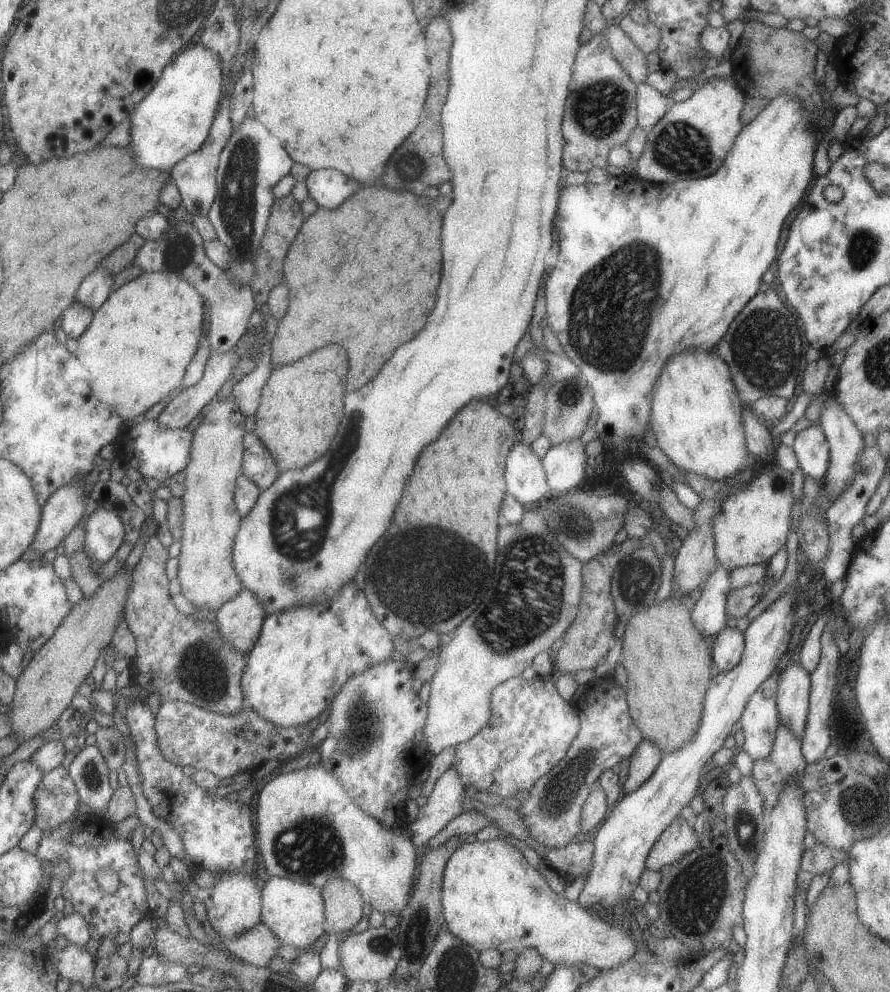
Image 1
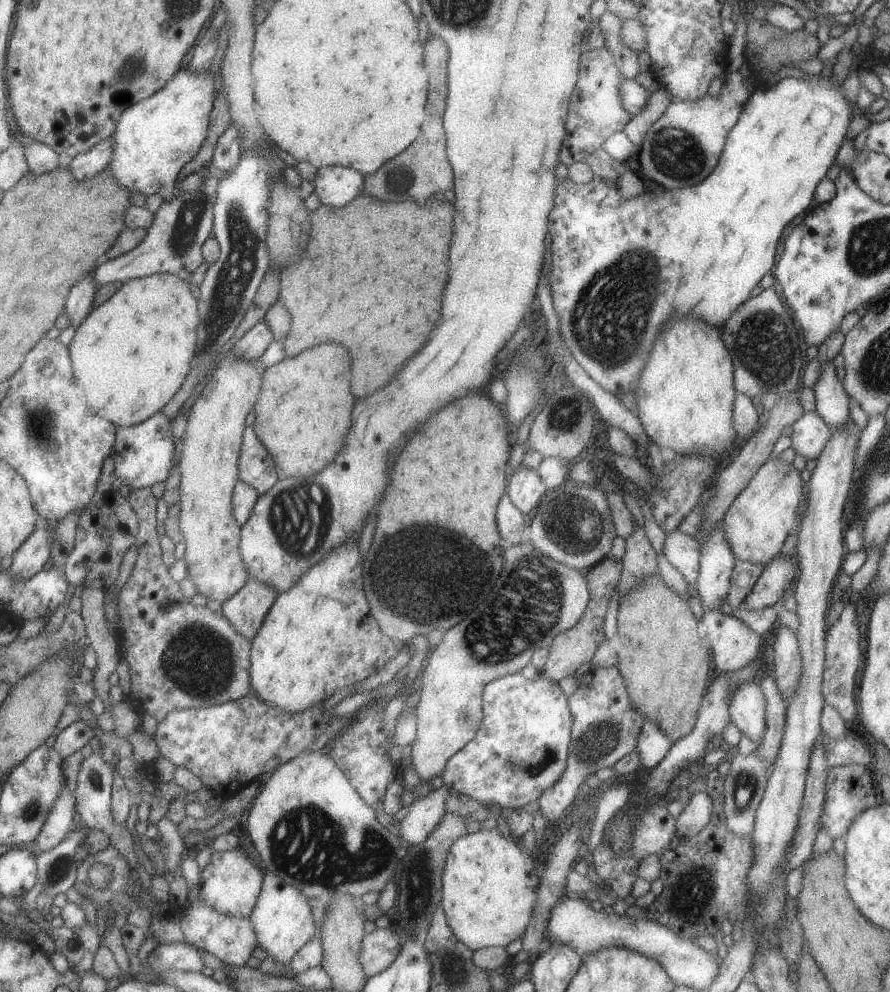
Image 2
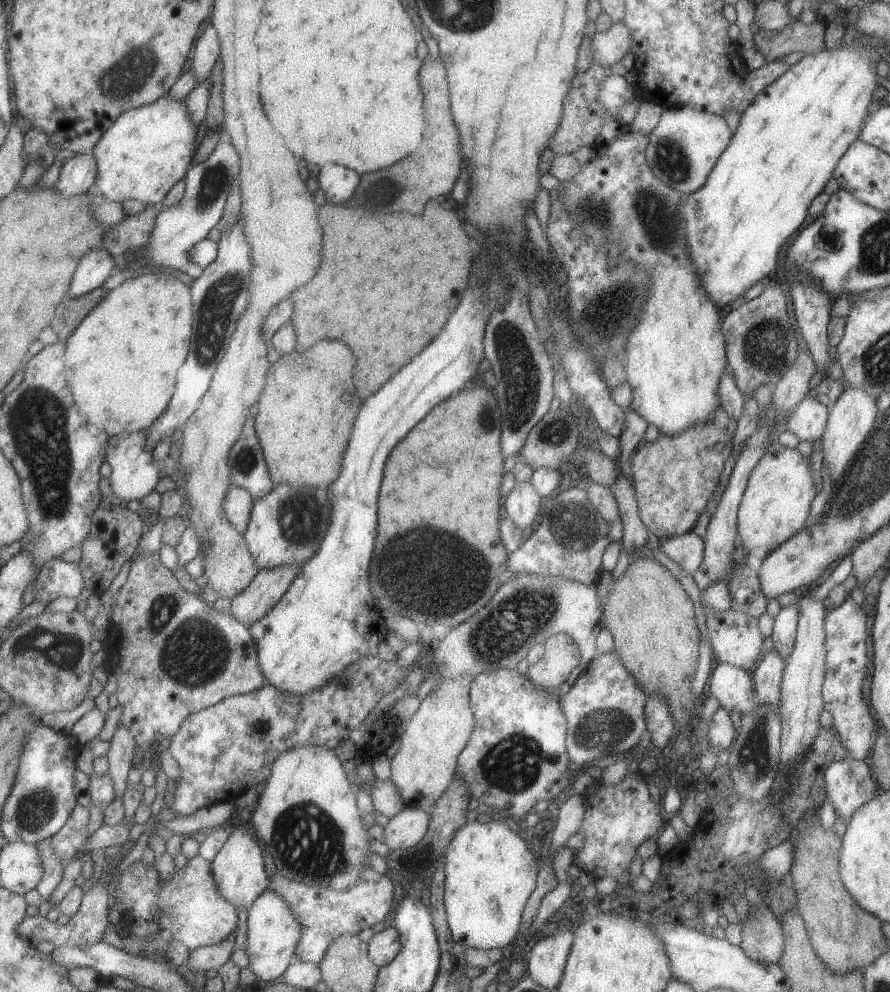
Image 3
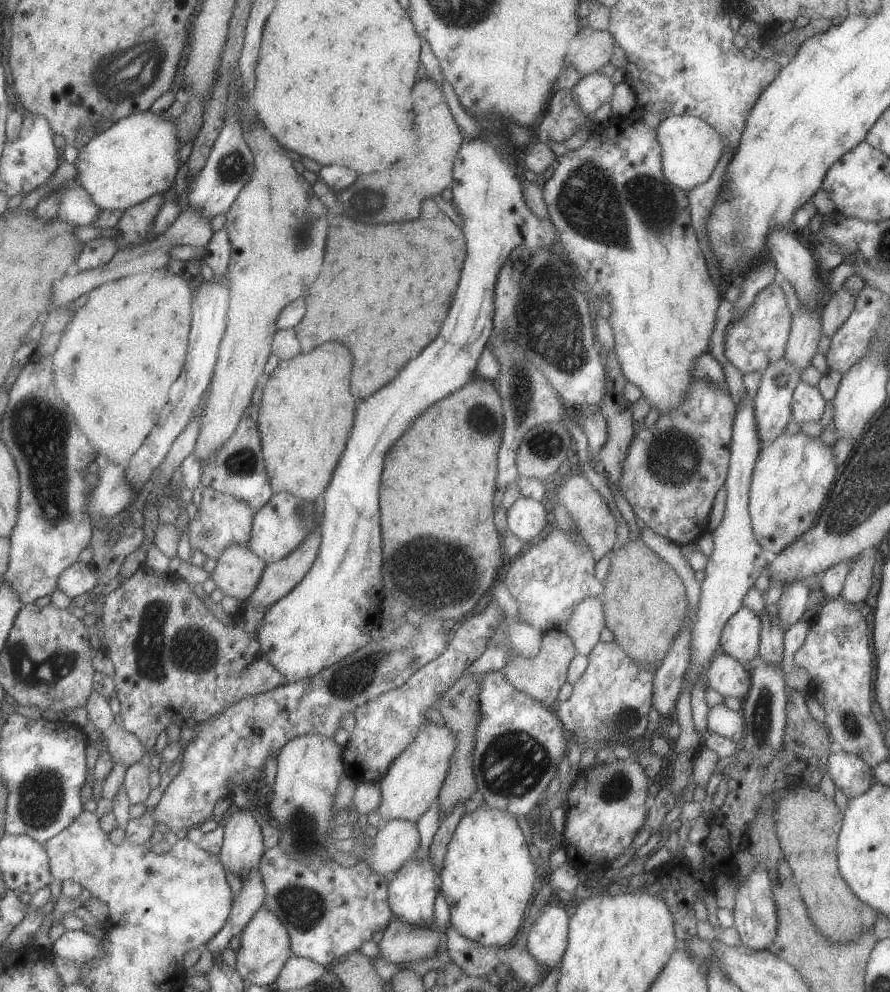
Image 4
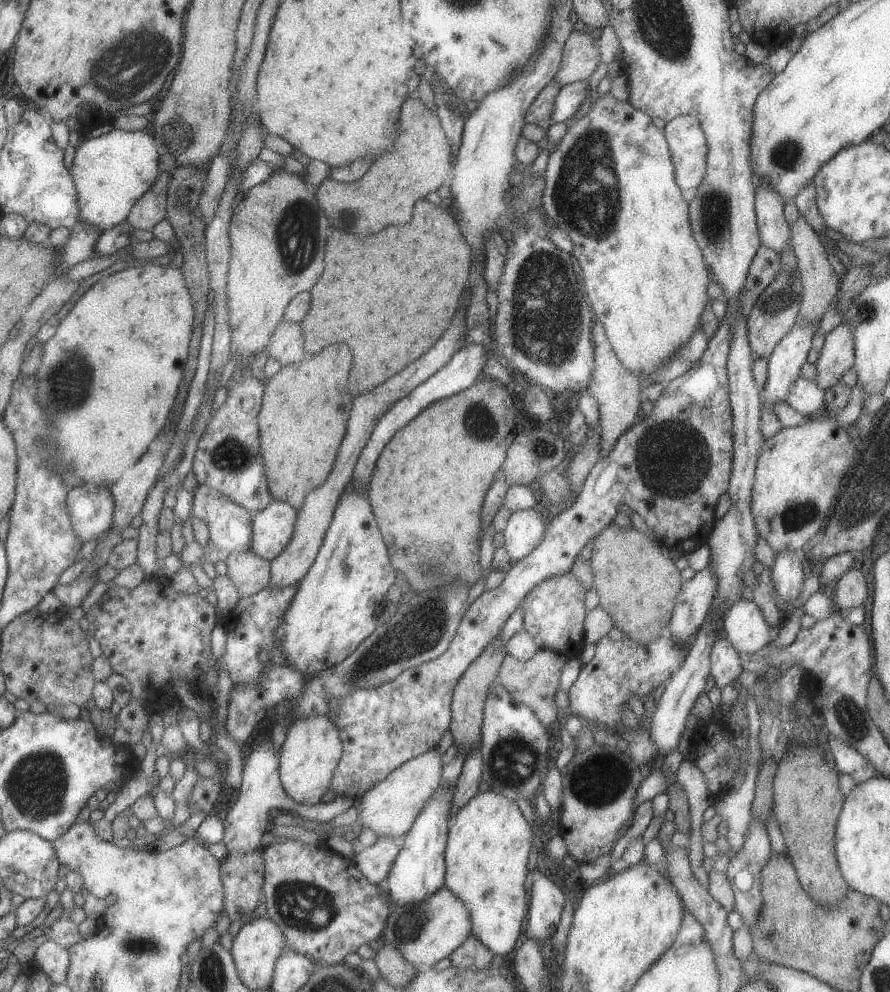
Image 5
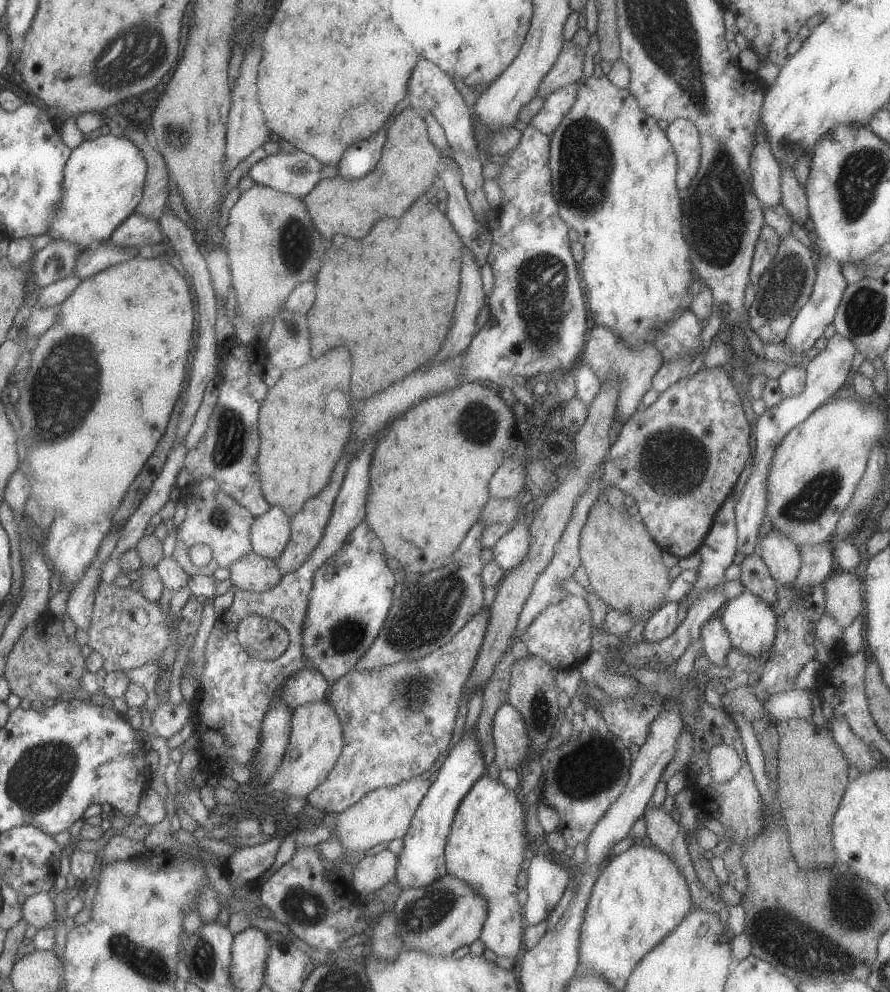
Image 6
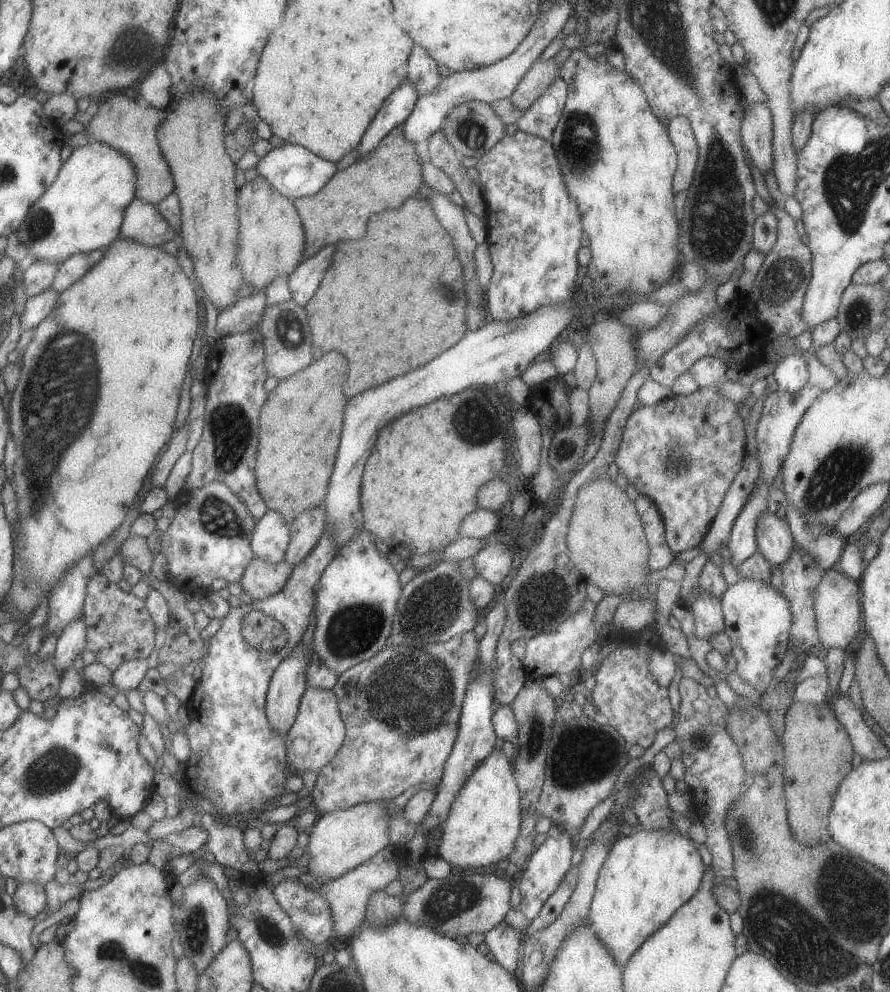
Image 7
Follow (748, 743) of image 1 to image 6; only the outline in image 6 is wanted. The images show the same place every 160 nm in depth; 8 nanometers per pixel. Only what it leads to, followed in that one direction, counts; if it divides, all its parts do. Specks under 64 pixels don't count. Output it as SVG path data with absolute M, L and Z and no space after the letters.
M709 619L700 629L701 647L711 666L725 666L731 643L724 624L718 619Z

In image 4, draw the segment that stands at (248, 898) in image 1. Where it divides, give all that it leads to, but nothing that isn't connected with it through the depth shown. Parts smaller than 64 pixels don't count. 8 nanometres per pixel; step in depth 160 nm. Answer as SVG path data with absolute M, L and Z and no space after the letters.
M239 810L225 822L218 859L225 870L241 880L258 868L263 851L261 830L249 811Z

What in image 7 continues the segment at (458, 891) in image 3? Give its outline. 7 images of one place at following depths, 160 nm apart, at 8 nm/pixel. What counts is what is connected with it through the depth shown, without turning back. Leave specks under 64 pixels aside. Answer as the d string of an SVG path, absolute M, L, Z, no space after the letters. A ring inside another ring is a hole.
M493 749L461 786L440 830L438 858L453 867L477 868L502 861L511 854L520 831L520 792L503 752ZM499 921L483 935L487 948L494 956L494 961L507 972L516 974L521 951L519 940L522 933L520 929L510 927L505 921Z

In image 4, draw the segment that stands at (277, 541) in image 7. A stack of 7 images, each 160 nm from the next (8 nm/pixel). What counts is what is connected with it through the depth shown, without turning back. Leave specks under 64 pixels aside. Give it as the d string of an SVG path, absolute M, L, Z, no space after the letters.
M290 492L273 493L261 508L254 511L247 545L265 564L269 564L293 552L319 526L314 502L298 500Z

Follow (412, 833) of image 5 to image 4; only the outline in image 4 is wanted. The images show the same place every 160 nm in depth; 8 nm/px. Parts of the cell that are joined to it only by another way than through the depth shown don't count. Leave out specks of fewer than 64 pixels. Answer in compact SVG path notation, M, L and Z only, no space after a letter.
M428 856L421 861L411 858L405 862L399 870L396 870L394 878L388 882L388 905L397 920L407 923L415 928L428 929L434 924L433 900L437 892L439 878L432 867Z

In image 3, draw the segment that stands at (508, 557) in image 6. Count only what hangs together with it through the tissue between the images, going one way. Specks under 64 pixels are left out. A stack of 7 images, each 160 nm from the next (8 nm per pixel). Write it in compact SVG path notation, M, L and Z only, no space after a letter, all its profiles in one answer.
M514 481L513 487L502 499L502 513L507 514L521 530L529 528L539 513L542 499L530 481Z

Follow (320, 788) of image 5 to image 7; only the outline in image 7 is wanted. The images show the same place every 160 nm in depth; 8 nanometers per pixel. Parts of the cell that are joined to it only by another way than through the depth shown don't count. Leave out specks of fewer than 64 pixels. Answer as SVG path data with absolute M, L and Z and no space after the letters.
M307 687L301 695L294 723L284 736L286 764L292 773L299 776L305 771L317 773L335 756L344 736L345 727L338 711L334 692Z

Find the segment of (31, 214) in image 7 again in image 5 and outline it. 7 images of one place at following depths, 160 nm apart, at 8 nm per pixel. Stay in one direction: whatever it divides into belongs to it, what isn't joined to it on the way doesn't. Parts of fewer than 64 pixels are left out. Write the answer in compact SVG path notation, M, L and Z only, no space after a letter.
M113 128L107 134L80 143L68 170L76 188L78 220L102 231L123 223L135 201L157 180L161 152L150 130L128 132Z

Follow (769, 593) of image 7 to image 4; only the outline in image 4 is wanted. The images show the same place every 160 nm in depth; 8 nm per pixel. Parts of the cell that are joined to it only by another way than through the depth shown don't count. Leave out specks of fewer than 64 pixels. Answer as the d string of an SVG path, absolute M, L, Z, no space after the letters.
M739 607L723 625L719 637L719 652L732 656L739 664L749 667L758 654L760 620L747 607Z

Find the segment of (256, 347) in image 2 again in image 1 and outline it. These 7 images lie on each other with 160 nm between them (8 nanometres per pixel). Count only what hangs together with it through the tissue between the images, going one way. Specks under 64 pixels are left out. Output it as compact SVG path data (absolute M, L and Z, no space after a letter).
M232 348L223 354L209 354L201 378L193 385L183 386L182 390L169 400L169 403L154 419L155 424L160 429L182 429L193 425L199 418L203 408L205 408L205 405L217 397L217 391L220 386L230 378L231 369L237 357L238 354Z

